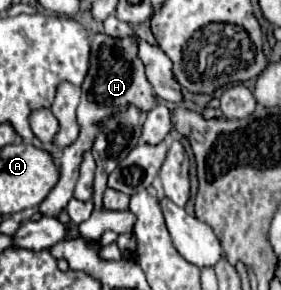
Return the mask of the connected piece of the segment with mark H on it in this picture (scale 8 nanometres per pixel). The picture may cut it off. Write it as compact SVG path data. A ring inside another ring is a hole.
M97 33L91 37L91 55L89 55L89 71L87 77L81 85L81 103L77 107L77 123L81 127L79 137L63 149L63 155L59 159L59 181L57 185L49 191L49 195L43 199L39 205L39 211L43 215L57 217L61 209L67 207L69 199L73 197L73 189L79 177L79 165L83 159L83 153L93 147L93 141L97 133L101 131L101 125L111 117L121 111L125 111L129 105L137 107L139 111L149 111L157 105L155 91L145 75L145 65L137 55L137 43L133 37L109 37L105 33Z

